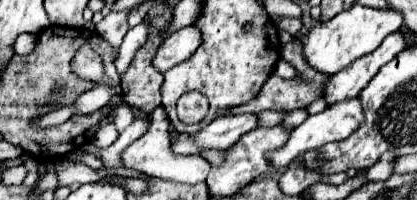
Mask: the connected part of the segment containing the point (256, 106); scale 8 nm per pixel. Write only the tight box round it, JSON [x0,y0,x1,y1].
[220,40,328,116]

